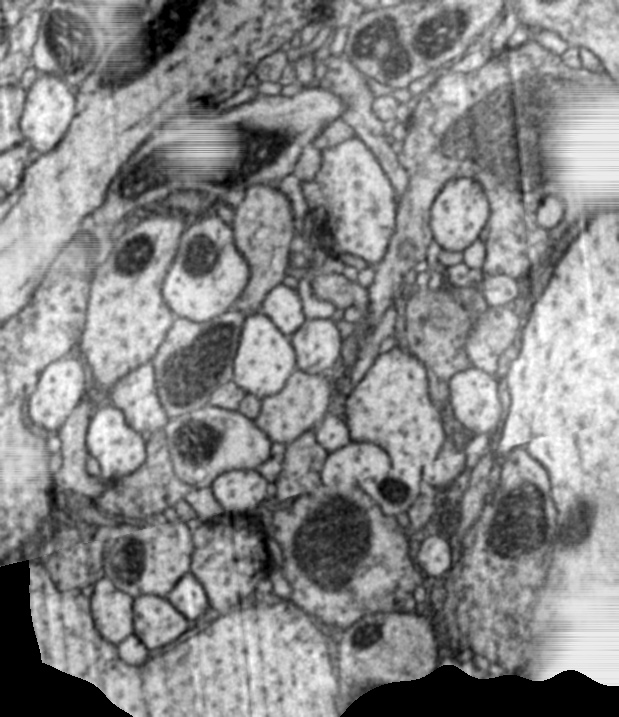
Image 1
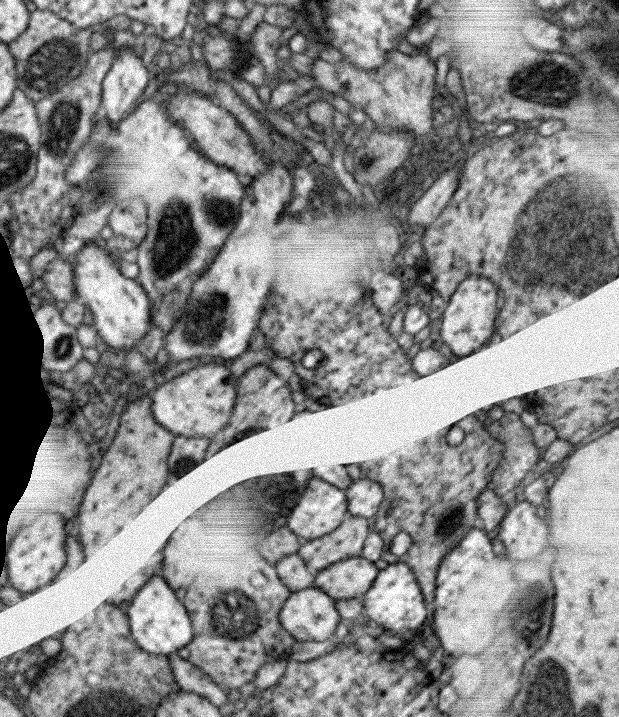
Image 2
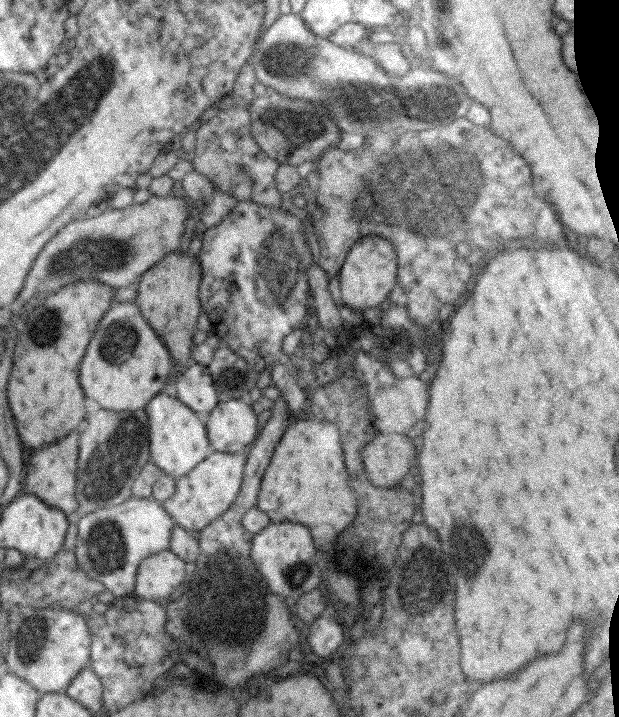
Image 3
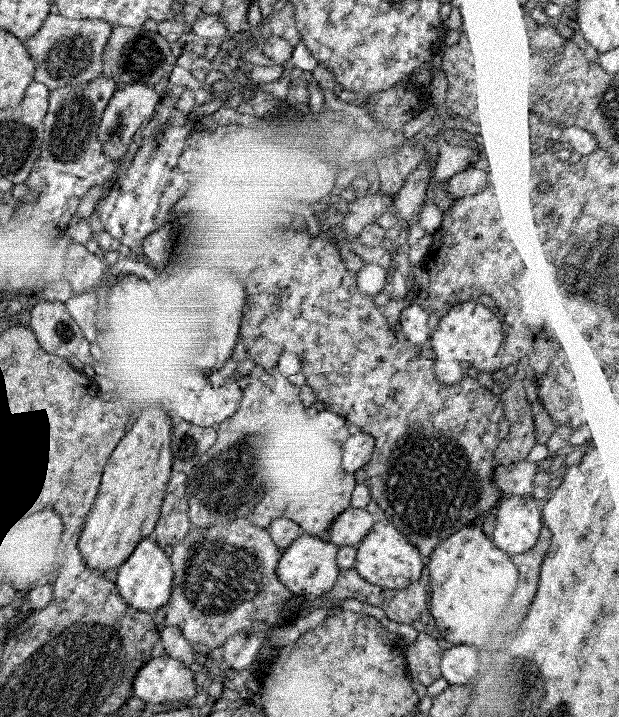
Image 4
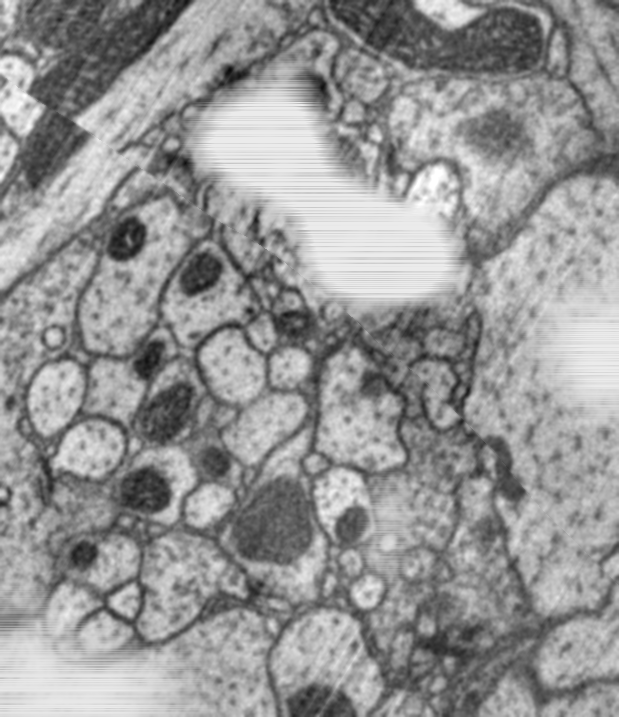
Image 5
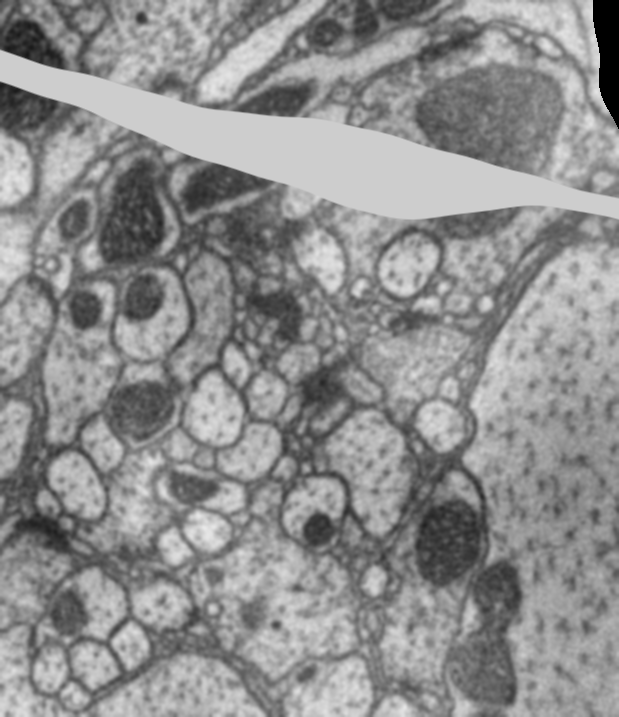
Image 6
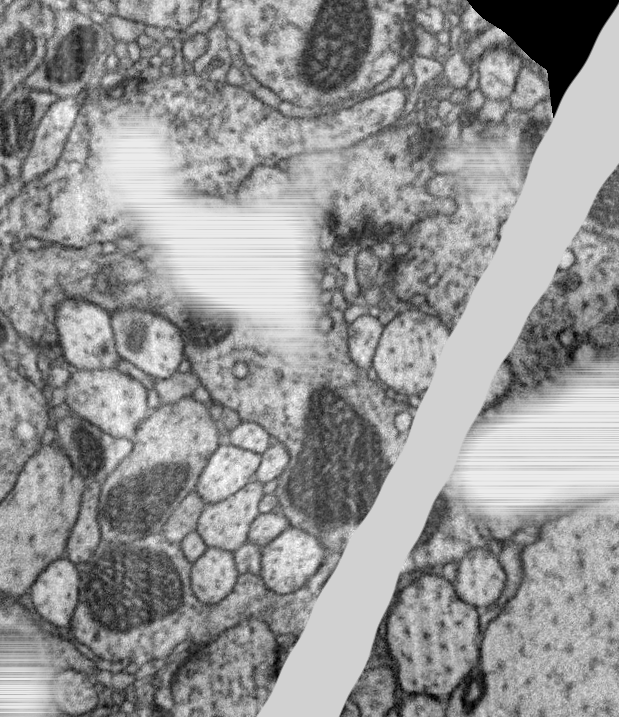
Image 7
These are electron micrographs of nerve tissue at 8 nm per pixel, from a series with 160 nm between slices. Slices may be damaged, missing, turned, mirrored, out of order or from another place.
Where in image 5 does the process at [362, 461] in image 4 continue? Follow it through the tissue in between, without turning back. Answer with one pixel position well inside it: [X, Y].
[289, 366]

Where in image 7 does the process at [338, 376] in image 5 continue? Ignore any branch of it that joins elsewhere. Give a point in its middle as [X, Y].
[431, 635]

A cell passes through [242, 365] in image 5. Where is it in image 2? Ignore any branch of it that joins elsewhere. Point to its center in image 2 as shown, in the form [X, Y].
[324, 505]

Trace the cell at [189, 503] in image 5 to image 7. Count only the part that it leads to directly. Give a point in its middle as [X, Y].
[212, 576]

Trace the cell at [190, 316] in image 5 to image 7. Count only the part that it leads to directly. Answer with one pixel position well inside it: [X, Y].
[112, 401]

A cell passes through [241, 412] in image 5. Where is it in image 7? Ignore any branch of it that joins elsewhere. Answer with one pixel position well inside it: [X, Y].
[226, 524]

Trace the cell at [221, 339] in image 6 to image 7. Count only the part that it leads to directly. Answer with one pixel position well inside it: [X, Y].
[169, 452]

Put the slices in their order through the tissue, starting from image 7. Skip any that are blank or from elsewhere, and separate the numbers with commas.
7, 4, 2, 6, 1, 3, 5

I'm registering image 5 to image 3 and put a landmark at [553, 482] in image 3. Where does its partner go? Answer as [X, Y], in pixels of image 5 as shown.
[597, 436]

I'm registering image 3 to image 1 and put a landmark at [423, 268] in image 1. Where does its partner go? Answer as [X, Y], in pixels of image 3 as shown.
[334, 340]

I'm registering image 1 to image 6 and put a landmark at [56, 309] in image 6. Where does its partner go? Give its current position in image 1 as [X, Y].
[104, 271]

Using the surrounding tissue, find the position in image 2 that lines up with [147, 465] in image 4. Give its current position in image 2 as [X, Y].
[136, 484]

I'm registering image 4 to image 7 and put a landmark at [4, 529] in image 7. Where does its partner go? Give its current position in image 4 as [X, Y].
[92, 523]

